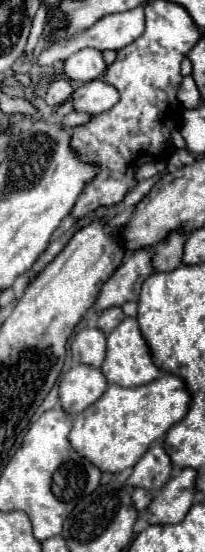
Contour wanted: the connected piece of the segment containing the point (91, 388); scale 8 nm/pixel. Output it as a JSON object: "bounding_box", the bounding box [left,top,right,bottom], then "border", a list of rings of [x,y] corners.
{"bounding_box":[60,363,108,413],"border":[[[76,363],[60,381],[60,401],[64,411],[82,413],[102,397],[106,387],[108,381],[98,367]]]}

